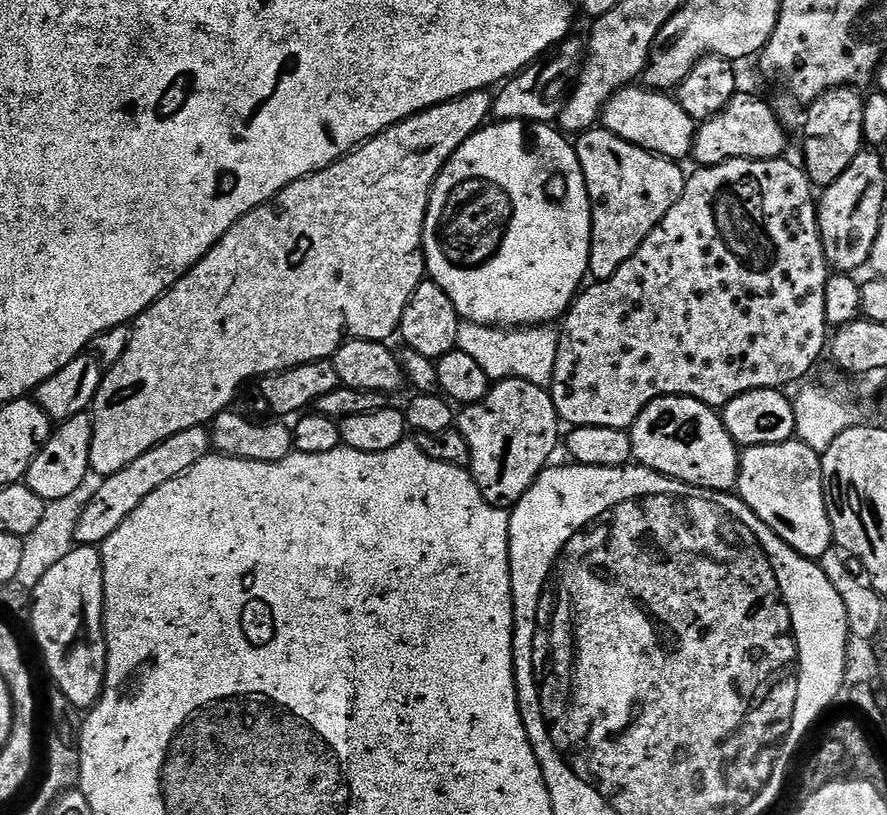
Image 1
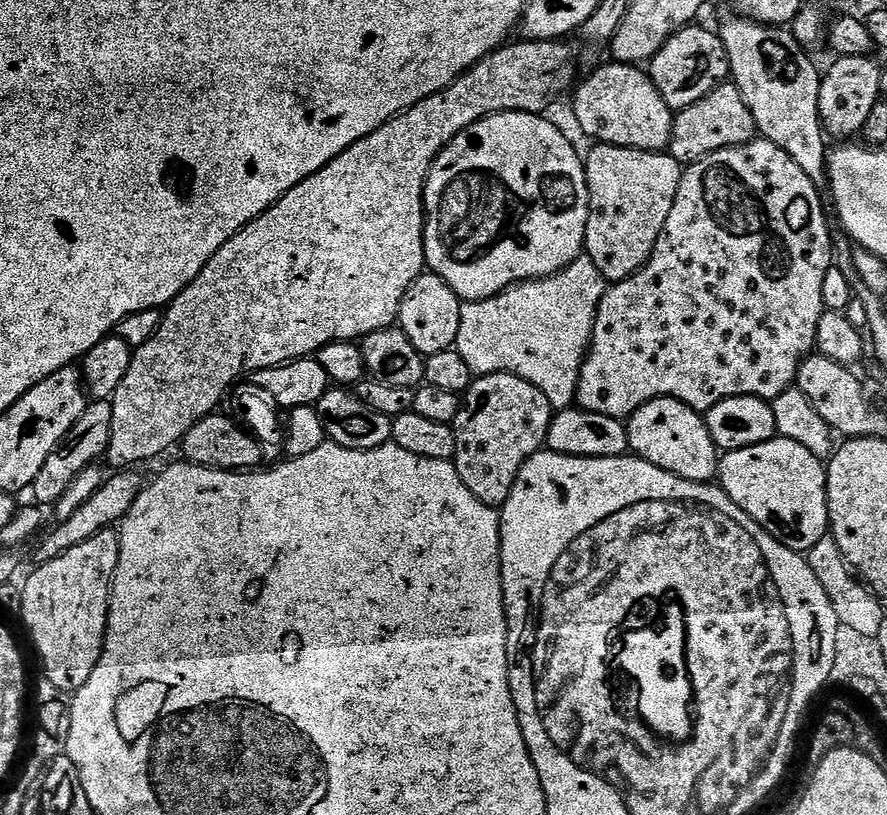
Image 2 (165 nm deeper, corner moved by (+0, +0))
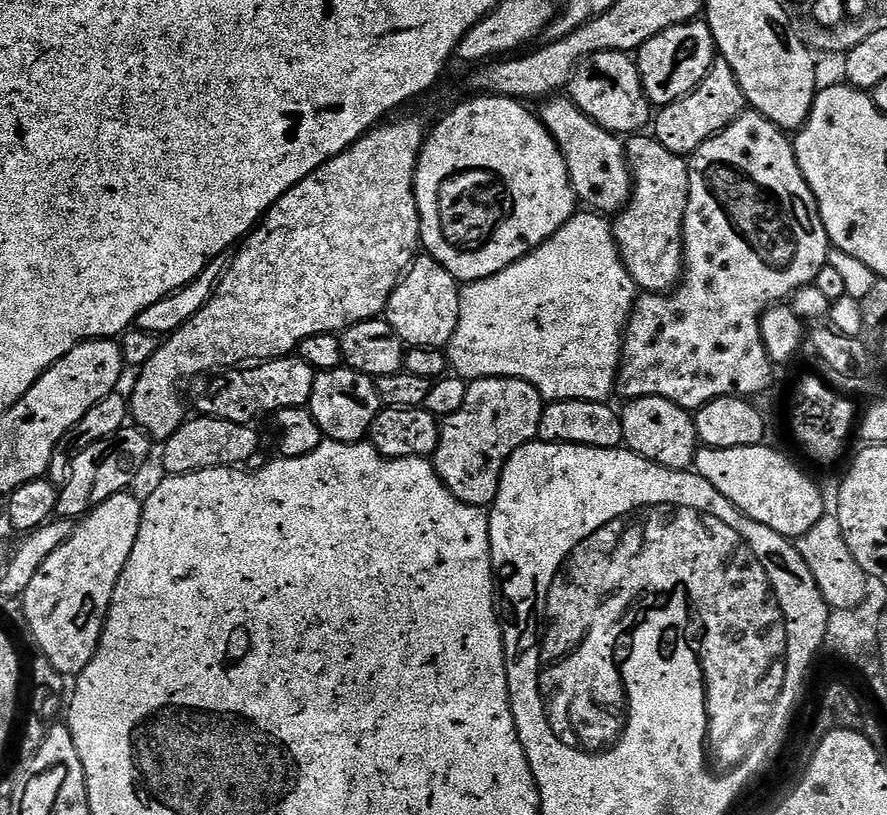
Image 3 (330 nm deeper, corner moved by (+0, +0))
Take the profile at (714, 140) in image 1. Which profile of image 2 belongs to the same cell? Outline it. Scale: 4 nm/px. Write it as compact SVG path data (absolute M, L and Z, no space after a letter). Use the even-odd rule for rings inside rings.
M731 82L716 85L710 94L698 98L690 106L679 109L672 118L672 137L666 149L682 166L696 163L703 156L709 156L723 148L737 148L739 144L748 144L757 139L754 114L742 98L742 94Z

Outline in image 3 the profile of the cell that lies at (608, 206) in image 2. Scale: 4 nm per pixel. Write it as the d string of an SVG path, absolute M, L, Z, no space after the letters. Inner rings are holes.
M632 134L627 137L624 155L632 172L632 197L615 217L612 233L620 251L620 261L626 266L637 289L648 294L667 294L677 287L684 275L684 219L688 201L688 160L662 146L652 134Z

